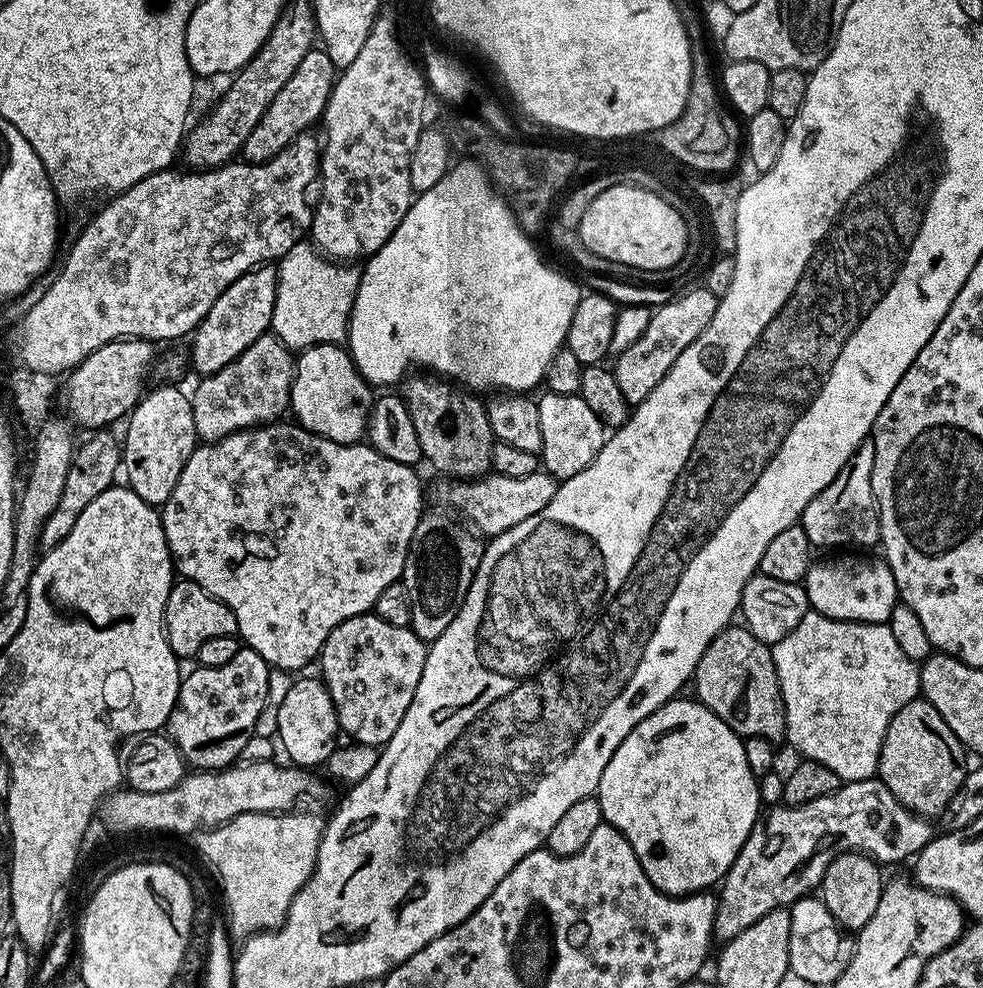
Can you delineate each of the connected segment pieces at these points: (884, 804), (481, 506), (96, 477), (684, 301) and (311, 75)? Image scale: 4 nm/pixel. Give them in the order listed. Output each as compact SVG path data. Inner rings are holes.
M878 778L849 780L841 783L834 794L814 798L805 804L769 807L750 830L738 858L734 858L730 870L719 885L712 927L715 939L720 942L730 941L775 908L788 908L803 896L815 893L824 880L830 862L834 862L834 858L843 852L870 856L881 866L896 864L907 856L915 857L934 839L934 831L928 824L931 823L925 817L902 806L902 802L898 802L898 798L894 798L894 794L890 794L888 787Z
M541 470L534 474L526 474L526 478L506 478L489 474L483 478L462 480L451 486L451 507L465 521L473 520L477 533L485 532L485 537L491 538L510 530L510 526L518 526L518 522L526 522L526 518L538 514L538 510L542 510L542 506L546 506L550 498L554 498L558 481L555 476Z
M96 430L91 433L88 441L81 443L76 451L72 453L72 465L70 474L66 474L66 487L62 489L62 498L58 501L58 506L54 509L54 514L46 518L46 526L42 526L40 535L41 549L47 550L58 546L70 530L74 530L74 522L78 522L78 514L98 498L98 494L105 492L107 488L113 487L112 480L122 468L122 444L112 430Z
M697 286L669 301L669 304L653 311L650 326L642 330L642 338L619 352L615 357L616 365L611 365L611 374L630 406L640 404L642 398L646 398L646 394L650 394L650 390L654 390L654 386L658 386L658 382L666 378L666 370L670 370L670 366L678 362L678 354L682 354L682 350L686 350L686 346L690 346L690 342L694 342L694 338L698 338L698 334L702 334L706 326L710 326L710 318L714 318L718 297L710 294L708 288Z
M324 51L308 52L306 58L302 58L299 63L298 70L294 70L290 82L286 82L286 86L274 94L274 102L266 106L266 114L262 114L258 126L250 130L250 138L246 138L242 149L243 159L249 164L263 164L266 160L273 160L287 144L292 143L295 136L309 131L313 127L311 124L323 117L337 75L334 62L330 62Z

